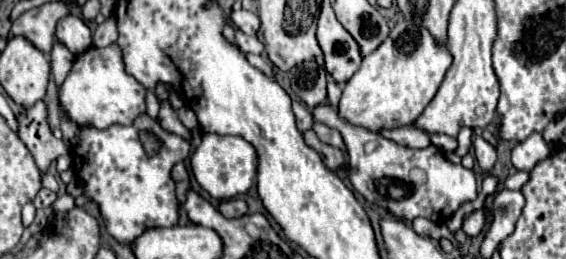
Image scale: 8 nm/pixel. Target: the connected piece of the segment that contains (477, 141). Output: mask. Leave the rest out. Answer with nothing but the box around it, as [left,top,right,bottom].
[472,136,496,174]

